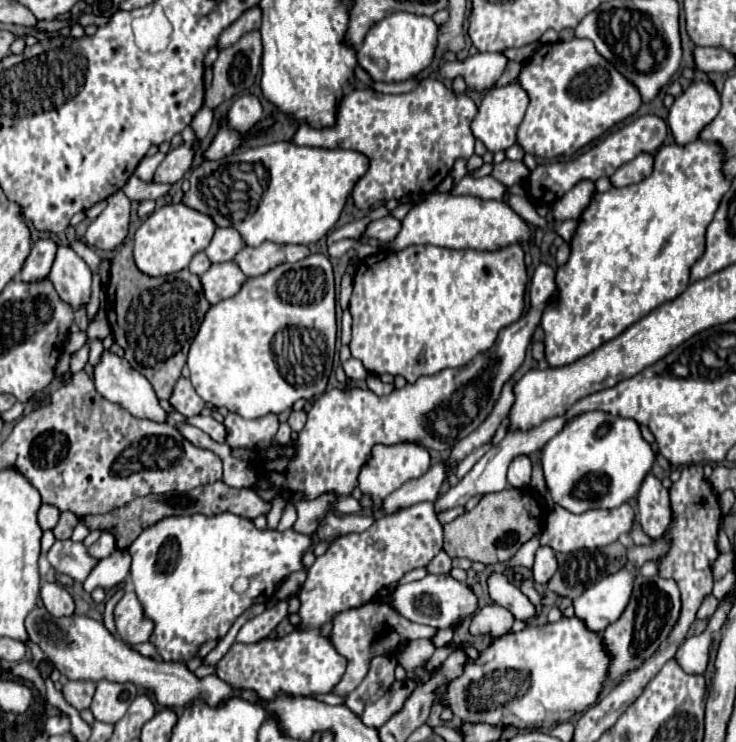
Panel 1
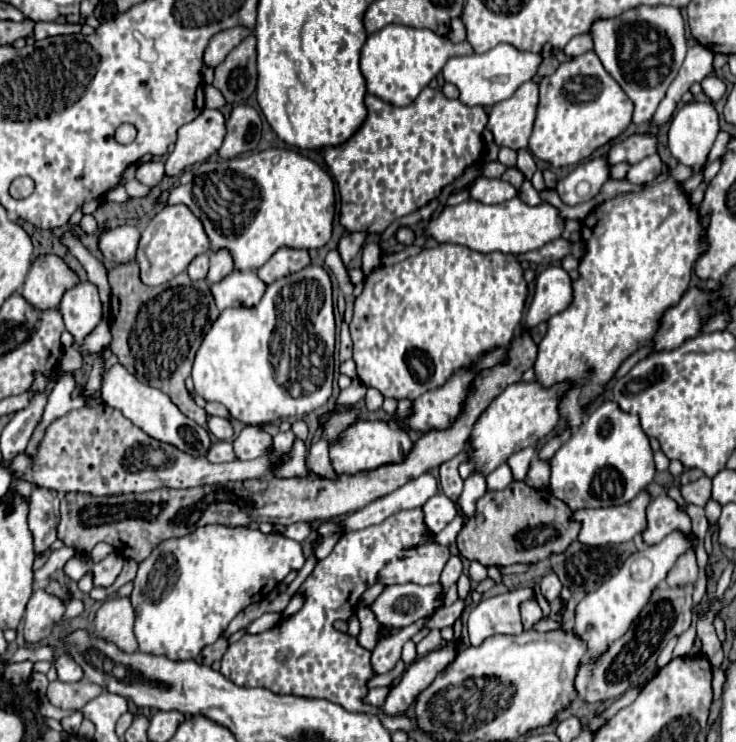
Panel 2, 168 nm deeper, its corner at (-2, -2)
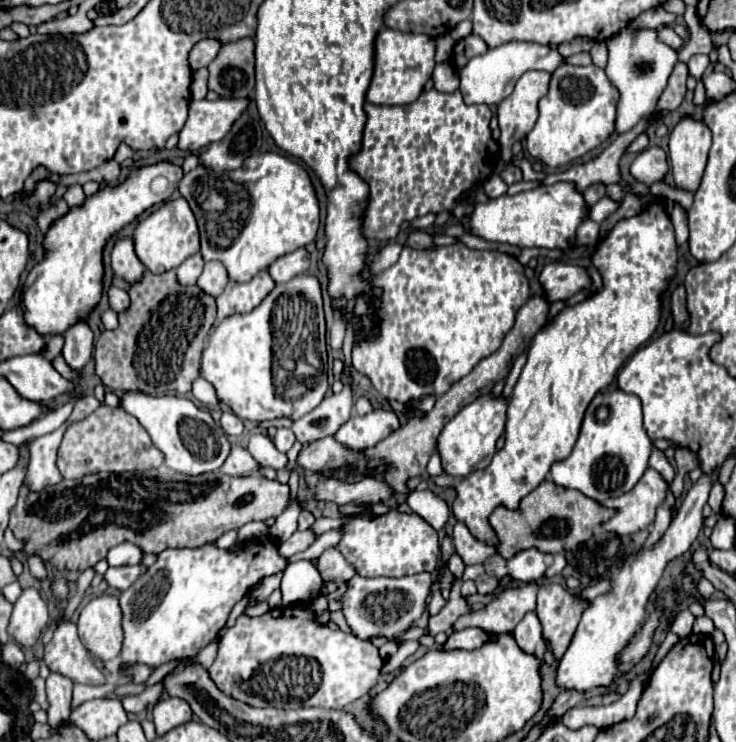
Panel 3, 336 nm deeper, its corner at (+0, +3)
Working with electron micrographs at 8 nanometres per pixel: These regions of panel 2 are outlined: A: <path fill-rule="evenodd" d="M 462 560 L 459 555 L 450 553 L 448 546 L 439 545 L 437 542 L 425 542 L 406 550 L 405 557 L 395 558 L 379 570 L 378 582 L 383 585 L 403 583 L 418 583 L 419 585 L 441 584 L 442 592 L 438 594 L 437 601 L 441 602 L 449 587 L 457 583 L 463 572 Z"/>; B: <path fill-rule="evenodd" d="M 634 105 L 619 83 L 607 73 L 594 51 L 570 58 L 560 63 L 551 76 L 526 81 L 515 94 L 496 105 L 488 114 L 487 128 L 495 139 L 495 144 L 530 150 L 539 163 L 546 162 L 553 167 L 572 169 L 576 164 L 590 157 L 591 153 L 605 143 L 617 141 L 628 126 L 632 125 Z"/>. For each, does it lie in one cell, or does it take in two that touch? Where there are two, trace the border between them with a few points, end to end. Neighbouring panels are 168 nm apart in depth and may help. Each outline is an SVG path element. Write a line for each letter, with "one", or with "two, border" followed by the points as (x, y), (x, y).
A: two, border (451, 553), (441, 571), (438, 579), (439, 583)
B: two, border (538, 81), (539, 98), (533, 126), (527, 142), (528, 147)

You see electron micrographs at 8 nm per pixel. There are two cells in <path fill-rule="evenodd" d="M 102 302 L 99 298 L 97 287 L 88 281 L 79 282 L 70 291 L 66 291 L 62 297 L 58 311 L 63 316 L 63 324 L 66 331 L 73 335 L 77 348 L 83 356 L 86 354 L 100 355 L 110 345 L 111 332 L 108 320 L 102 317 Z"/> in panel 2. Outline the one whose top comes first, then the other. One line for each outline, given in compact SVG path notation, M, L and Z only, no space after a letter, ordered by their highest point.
M88 281L79 282L70 291L66 291L62 297L62 301L59 305L58 311L63 316L63 324L66 331L73 335L77 348L81 348L84 343L84 339L93 333L102 320L102 302L99 298L97 287L93 283Z
M102 318L93 333L84 339L84 343L80 348L81 354L85 356L86 354L99 353L101 355L102 352L108 348L108 345L110 345L110 337L111 332L108 320Z

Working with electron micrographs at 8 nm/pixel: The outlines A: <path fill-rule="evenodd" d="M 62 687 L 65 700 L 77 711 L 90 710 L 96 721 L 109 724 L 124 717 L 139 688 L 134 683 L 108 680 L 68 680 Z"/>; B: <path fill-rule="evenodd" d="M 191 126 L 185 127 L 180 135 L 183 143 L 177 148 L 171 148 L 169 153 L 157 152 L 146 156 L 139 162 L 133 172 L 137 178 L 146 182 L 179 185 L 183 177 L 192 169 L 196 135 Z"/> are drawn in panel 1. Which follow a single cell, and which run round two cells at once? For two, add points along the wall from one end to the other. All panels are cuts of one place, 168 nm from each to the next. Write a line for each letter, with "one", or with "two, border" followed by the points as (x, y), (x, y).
A: two, border (96, 682), (95, 691), (89, 706), (90, 709)
B: two, border (166, 154), (156, 167), (152, 181)

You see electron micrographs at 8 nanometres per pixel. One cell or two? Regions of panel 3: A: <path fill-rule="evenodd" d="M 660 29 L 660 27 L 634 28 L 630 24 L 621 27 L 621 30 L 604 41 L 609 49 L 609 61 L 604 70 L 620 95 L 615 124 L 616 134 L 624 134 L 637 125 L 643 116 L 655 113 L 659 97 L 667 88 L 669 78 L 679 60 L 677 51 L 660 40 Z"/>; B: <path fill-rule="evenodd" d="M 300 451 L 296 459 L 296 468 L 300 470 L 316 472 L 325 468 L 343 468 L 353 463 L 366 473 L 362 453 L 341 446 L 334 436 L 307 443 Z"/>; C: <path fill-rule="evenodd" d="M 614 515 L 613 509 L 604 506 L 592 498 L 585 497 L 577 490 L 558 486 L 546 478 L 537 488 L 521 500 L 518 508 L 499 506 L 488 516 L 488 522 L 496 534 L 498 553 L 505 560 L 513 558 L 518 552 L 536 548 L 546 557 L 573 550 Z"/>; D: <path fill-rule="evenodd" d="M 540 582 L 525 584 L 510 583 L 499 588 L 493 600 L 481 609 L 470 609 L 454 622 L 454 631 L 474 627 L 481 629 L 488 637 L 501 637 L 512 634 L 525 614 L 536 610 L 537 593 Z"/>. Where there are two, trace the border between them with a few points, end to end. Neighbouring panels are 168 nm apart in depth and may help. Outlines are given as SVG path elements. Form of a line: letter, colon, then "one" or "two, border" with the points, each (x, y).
A: one
B: one
C: one
D: one

